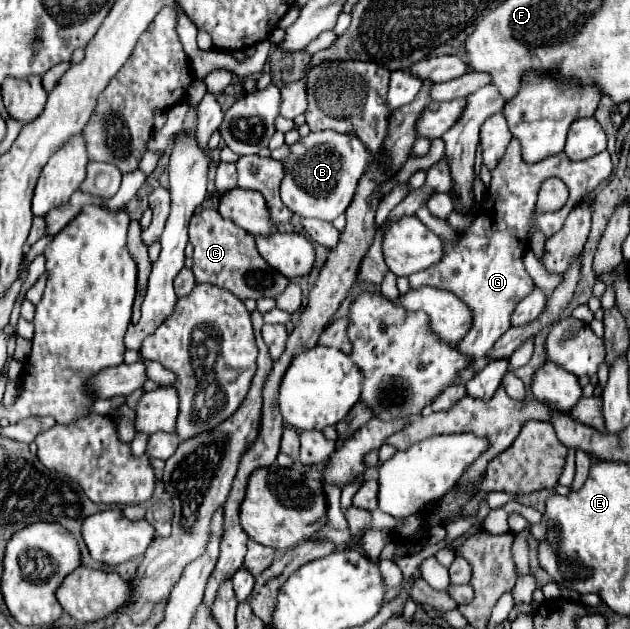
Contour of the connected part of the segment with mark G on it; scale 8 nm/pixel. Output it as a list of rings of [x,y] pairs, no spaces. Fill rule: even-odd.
[[[512,137],[504,157],[492,169],[492,181],[474,223],[462,231],[456,241],[444,241],[444,255],[434,267],[408,277],[410,289],[418,289],[422,285],[446,289],[470,305],[474,311],[474,325],[470,335],[466,335],[466,339],[456,347],[462,347],[462,351],[466,351],[466,355],[474,355],[474,359],[482,359],[494,341],[508,331],[510,315],[516,303],[534,291],[534,281],[526,273],[522,261],[524,253],[528,251],[532,233],[540,231],[546,239],[558,233],[572,207],[590,195],[606,177],[610,177],[610,173],[612,161],[608,151],[602,151],[584,161],[570,161],[562,151],[530,165],[522,159],[520,141]],[[548,177],[562,179],[570,191],[570,197],[566,205],[556,213],[536,213],[538,189]]]

